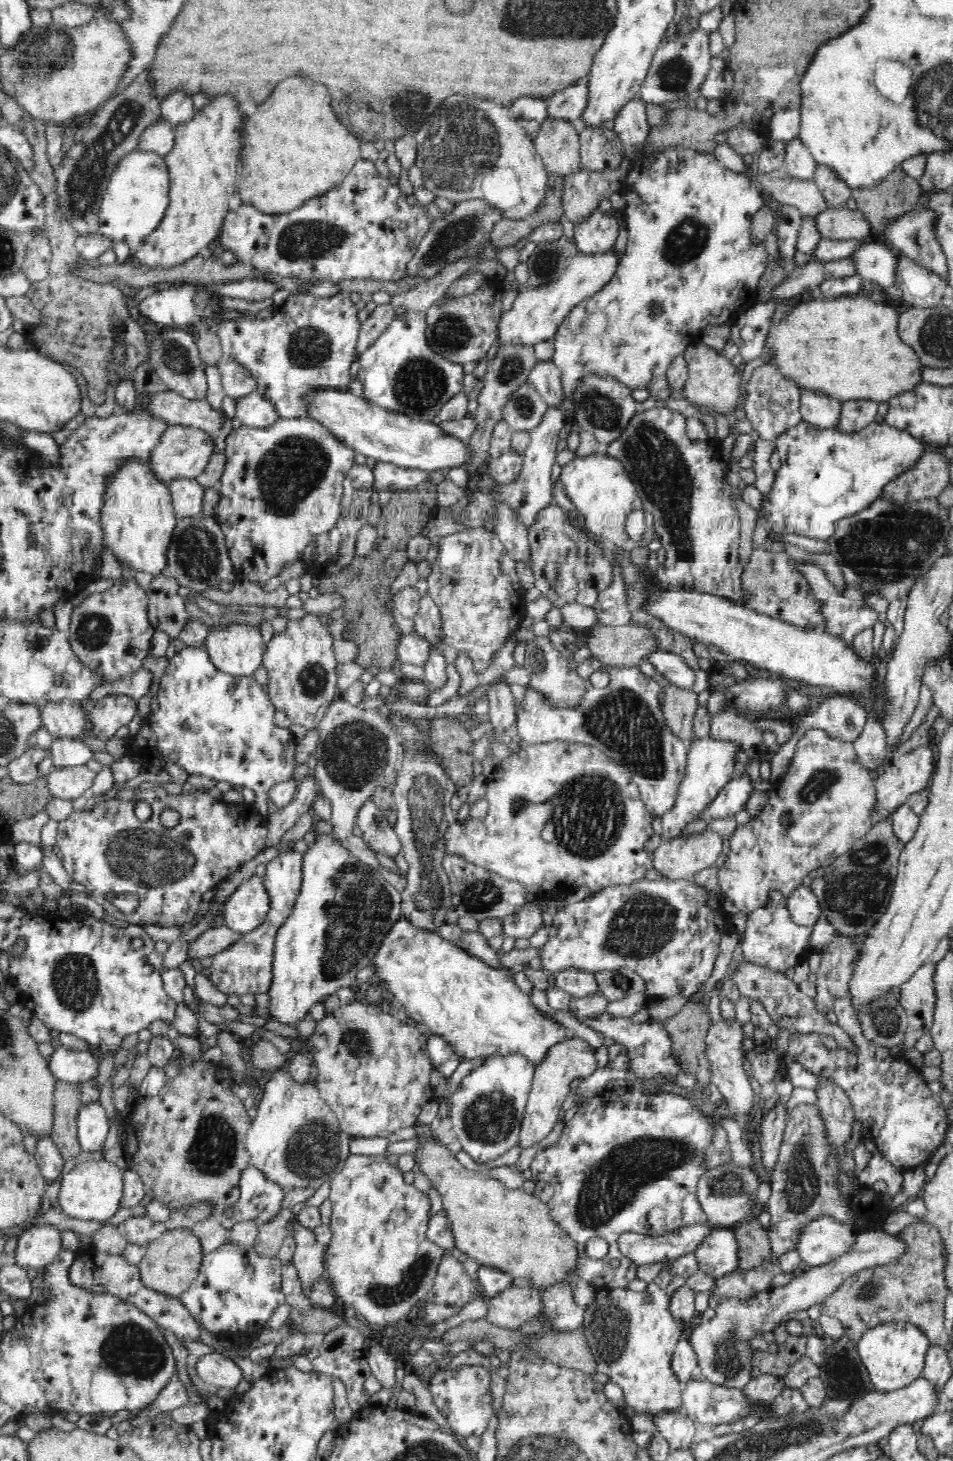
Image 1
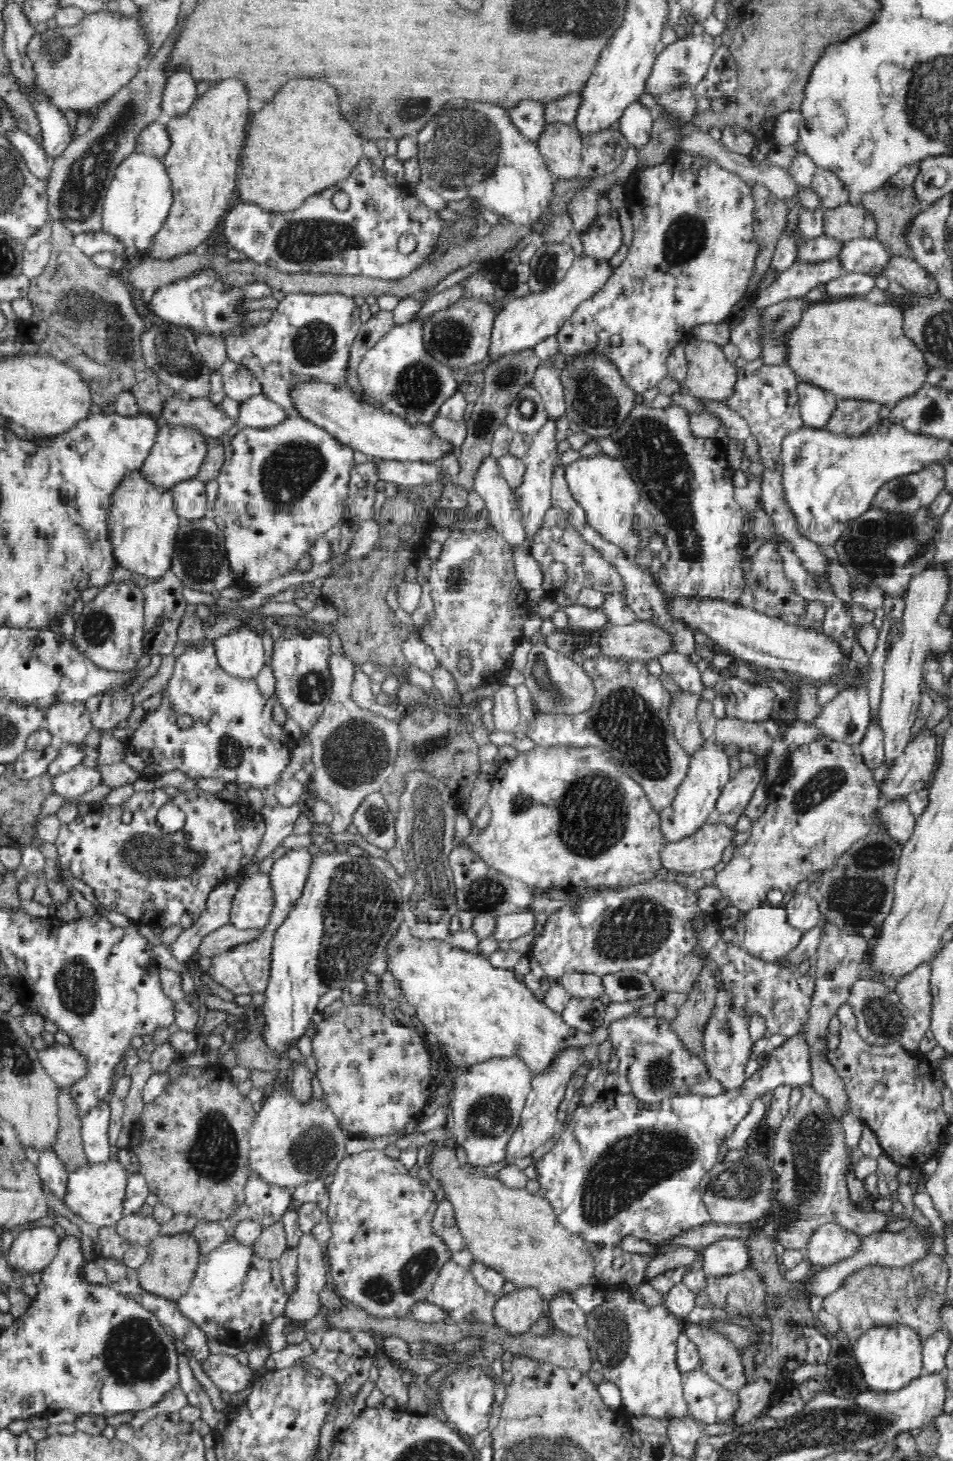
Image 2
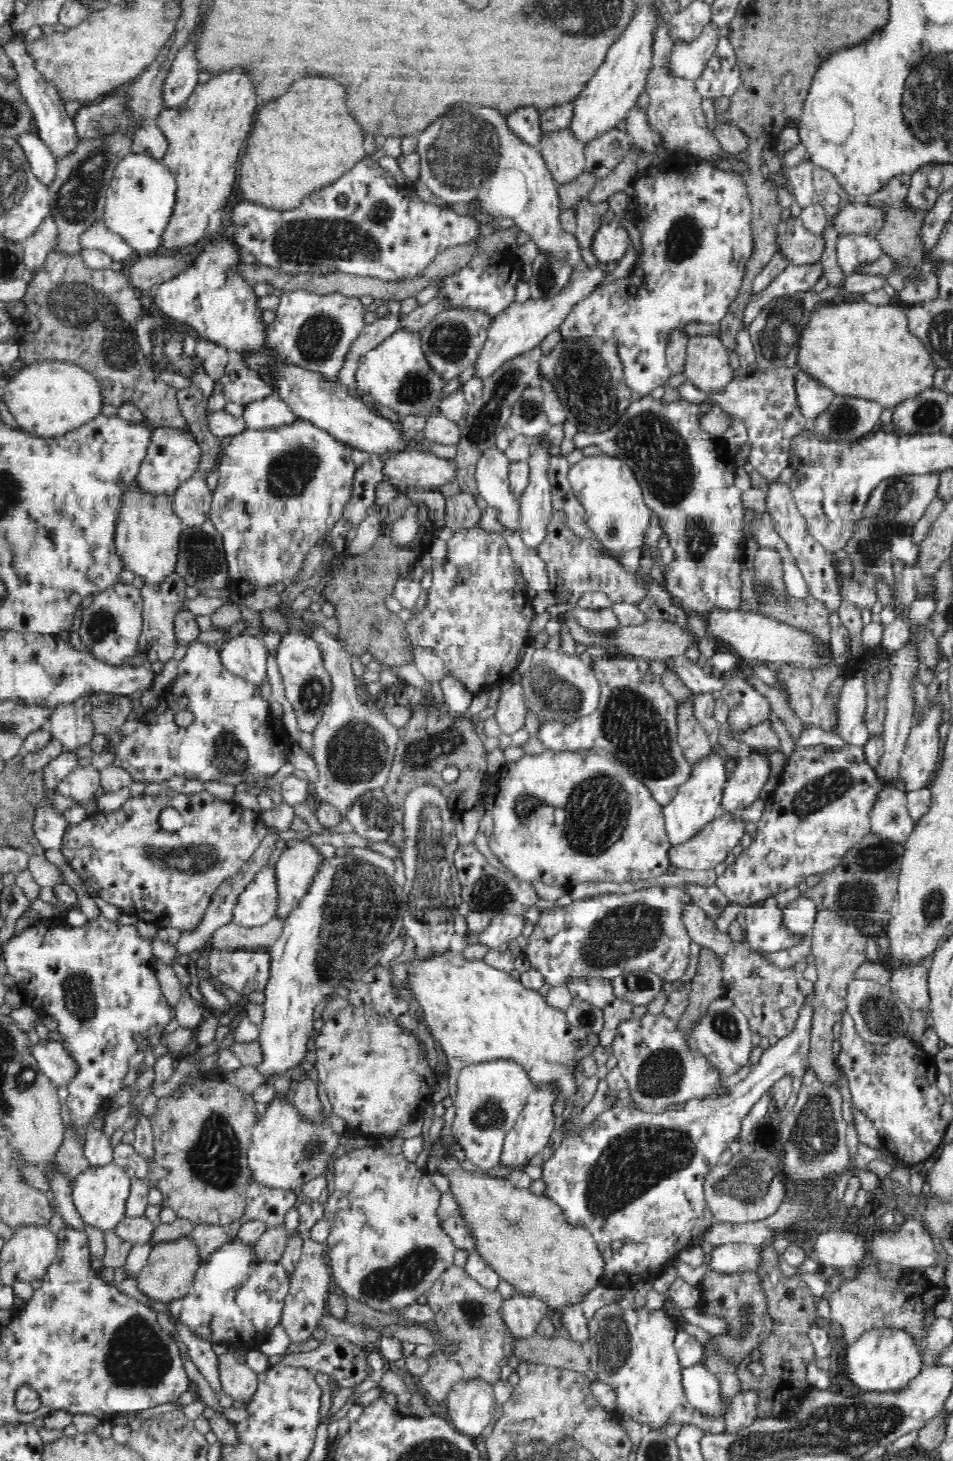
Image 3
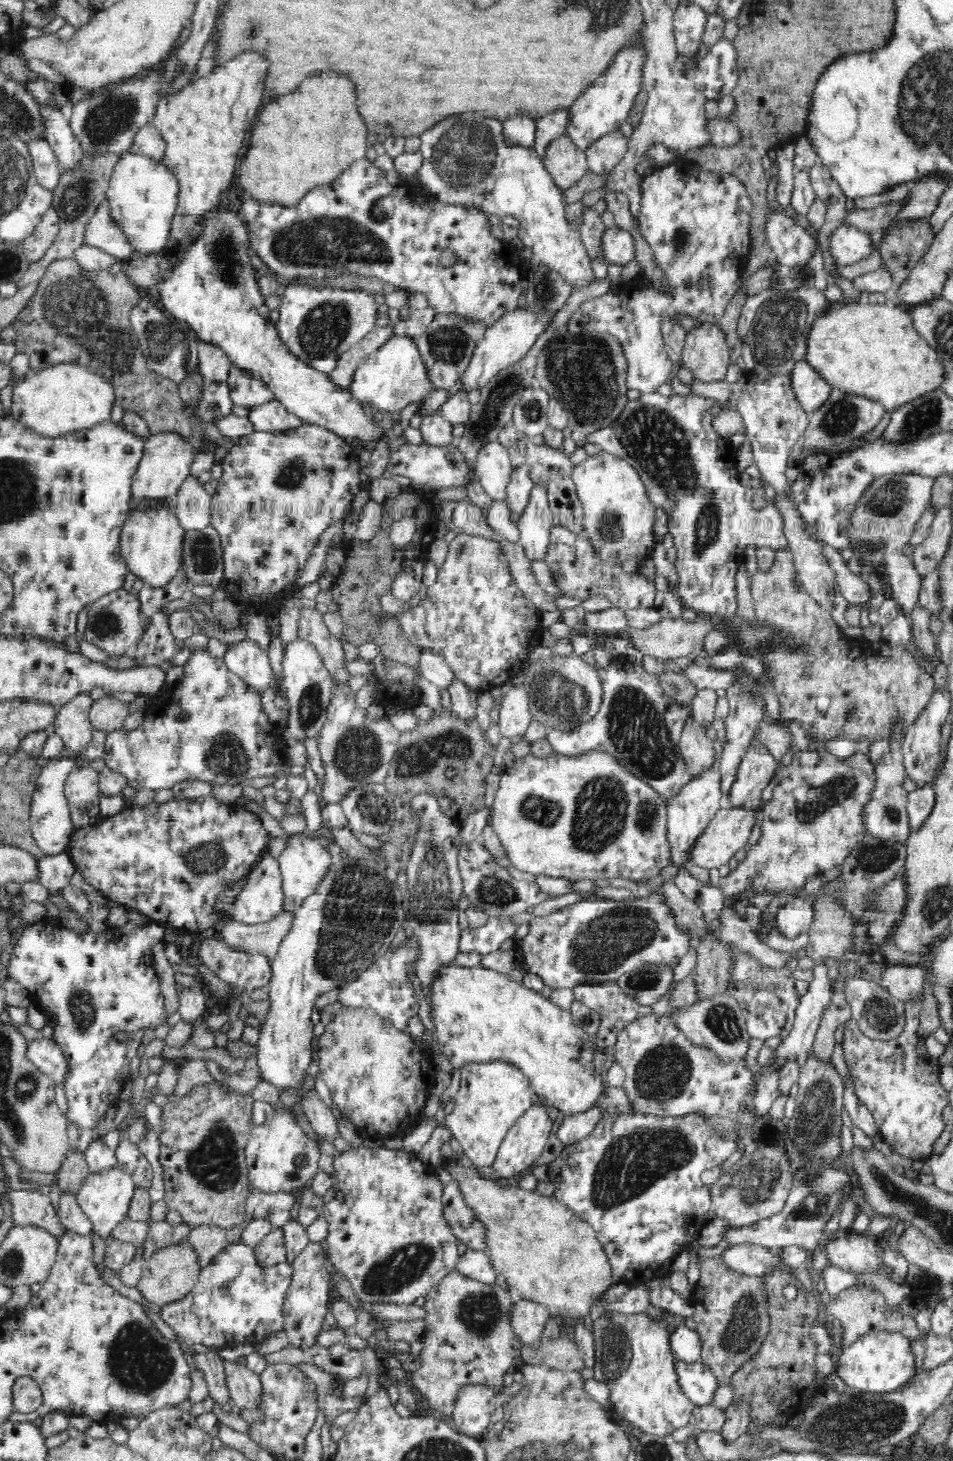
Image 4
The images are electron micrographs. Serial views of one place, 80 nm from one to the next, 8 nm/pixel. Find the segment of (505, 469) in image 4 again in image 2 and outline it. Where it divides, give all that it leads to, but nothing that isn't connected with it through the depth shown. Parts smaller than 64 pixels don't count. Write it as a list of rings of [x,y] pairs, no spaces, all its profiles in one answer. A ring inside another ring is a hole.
[[[496,455],[484,457],[475,474],[474,488],[486,501],[492,528],[502,535],[510,546],[517,550],[527,548],[525,532],[515,492],[502,474],[500,458]]]

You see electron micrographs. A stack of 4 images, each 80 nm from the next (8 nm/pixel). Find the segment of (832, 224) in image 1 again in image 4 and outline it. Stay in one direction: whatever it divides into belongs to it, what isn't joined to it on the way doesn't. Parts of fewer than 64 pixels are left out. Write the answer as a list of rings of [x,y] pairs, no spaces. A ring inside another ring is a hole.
[[[908,199],[900,201],[882,203],[881,205],[862,210],[856,206],[847,210],[844,222],[867,234],[878,234],[880,230],[890,226],[895,216],[906,206]]]

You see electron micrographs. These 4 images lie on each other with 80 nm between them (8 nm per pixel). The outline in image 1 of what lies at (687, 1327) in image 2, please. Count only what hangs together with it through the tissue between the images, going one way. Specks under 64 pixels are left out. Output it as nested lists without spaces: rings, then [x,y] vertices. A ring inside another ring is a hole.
[[[882,1229],[858,1232],[856,1240],[856,1244],[844,1256],[822,1266],[804,1267],[781,1287],[770,1287],[750,1300],[720,1298],[710,1320],[685,1330],[686,1338],[698,1358],[698,1374],[714,1384],[741,1390],[751,1380],[750,1356],[753,1349],[750,1340],[763,1333],[774,1333],[778,1324],[786,1322],[785,1317],[790,1312],[808,1310],[813,1304],[823,1303],[851,1275],[872,1266],[896,1264],[906,1254],[906,1239],[898,1234],[887,1234]]]

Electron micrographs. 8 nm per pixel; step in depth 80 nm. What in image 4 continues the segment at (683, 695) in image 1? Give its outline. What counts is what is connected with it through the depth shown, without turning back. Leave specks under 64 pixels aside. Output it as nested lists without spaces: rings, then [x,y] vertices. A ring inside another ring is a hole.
[[[691,719],[680,738],[680,752],[692,779],[708,772],[716,762],[714,741],[706,735],[705,725]]]

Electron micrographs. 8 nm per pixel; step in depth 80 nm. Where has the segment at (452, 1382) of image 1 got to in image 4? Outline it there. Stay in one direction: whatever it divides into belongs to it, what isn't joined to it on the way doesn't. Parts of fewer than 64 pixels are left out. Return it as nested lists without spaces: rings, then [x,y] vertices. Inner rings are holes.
[[[483,1385],[465,1387],[448,1420],[460,1434],[481,1438],[487,1432],[492,1414],[500,1403],[490,1388]]]

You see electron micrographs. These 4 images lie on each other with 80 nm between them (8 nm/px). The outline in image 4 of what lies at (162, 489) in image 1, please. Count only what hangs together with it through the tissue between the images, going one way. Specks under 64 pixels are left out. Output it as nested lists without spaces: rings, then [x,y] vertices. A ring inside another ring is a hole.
[[[172,500],[163,502],[162,506],[154,510],[130,510],[128,522],[120,534],[120,554],[124,557],[128,570],[142,579],[145,585],[162,588],[180,570],[185,532],[176,516]]]

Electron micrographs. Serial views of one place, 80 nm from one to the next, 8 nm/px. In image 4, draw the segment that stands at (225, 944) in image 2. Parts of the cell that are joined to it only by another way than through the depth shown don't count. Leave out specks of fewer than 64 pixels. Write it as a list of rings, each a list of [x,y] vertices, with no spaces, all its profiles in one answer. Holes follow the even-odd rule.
[[[285,910],[269,922],[260,924],[244,924],[231,918],[218,927],[217,932],[231,950],[260,954],[272,963],[292,928],[295,928],[295,912]]]

